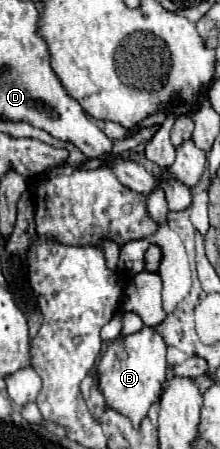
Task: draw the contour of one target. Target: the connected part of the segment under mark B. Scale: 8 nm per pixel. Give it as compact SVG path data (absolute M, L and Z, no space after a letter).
M144 326L136 334L116 338L106 348L98 364L100 390L104 394L106 406L130 418L134 428L138 428L138 424L148 416L150 406L160 398L162 382L166 380L166 370L166 344L154 328Z

